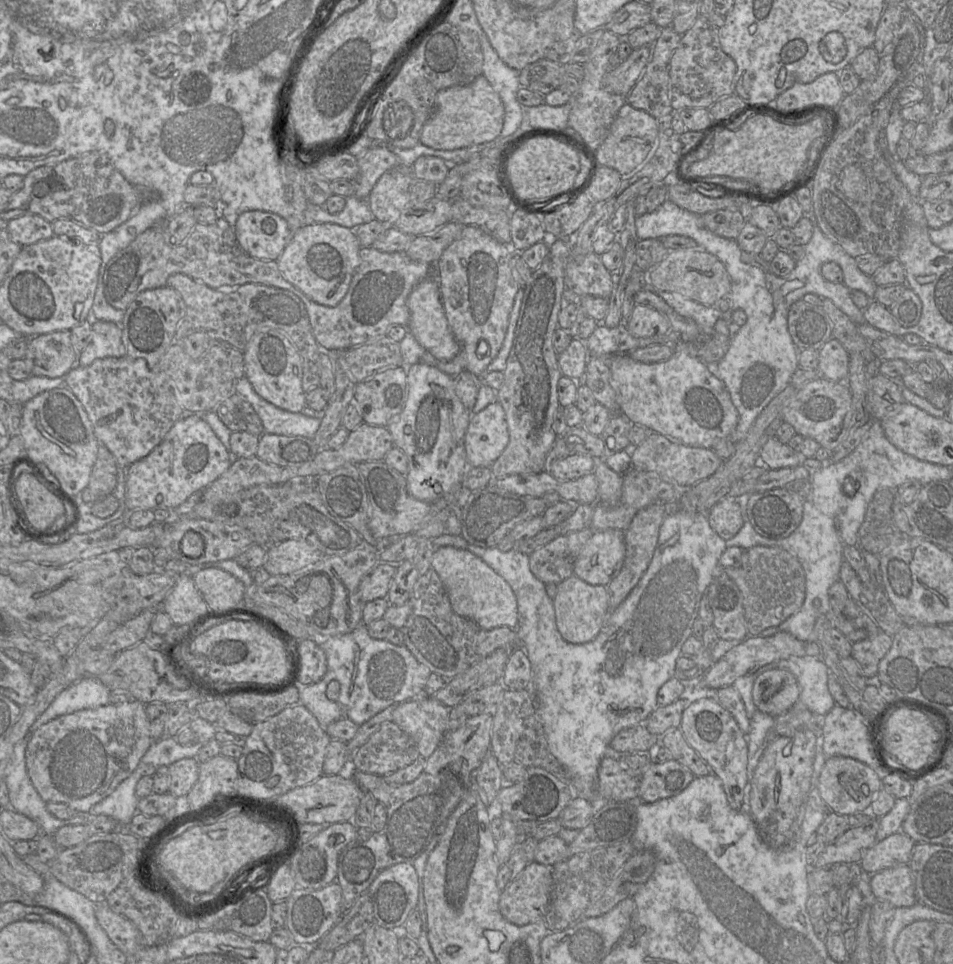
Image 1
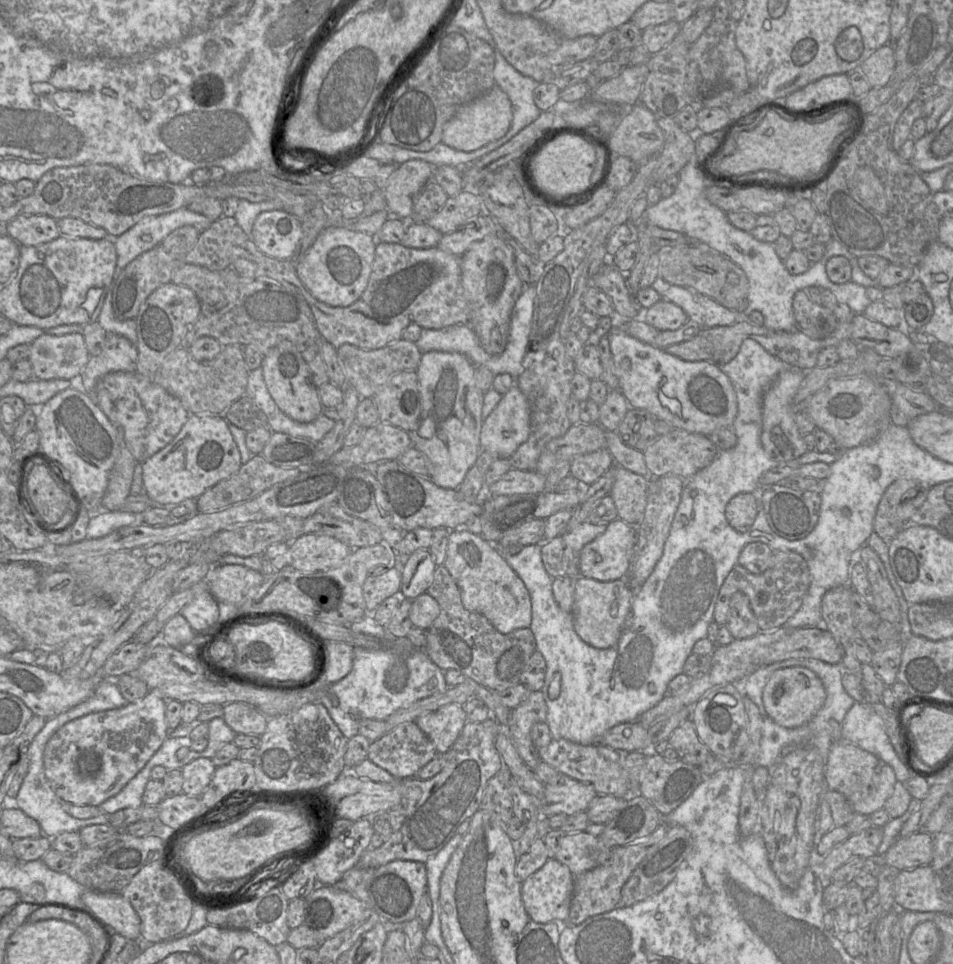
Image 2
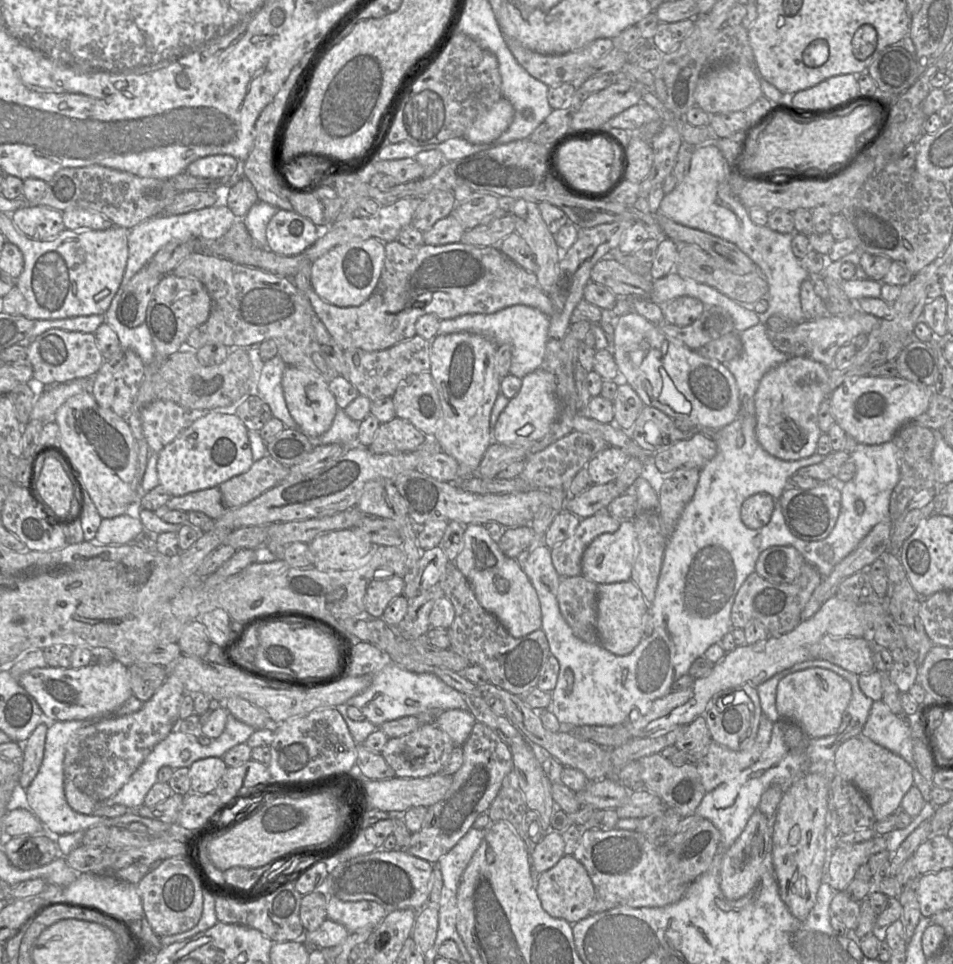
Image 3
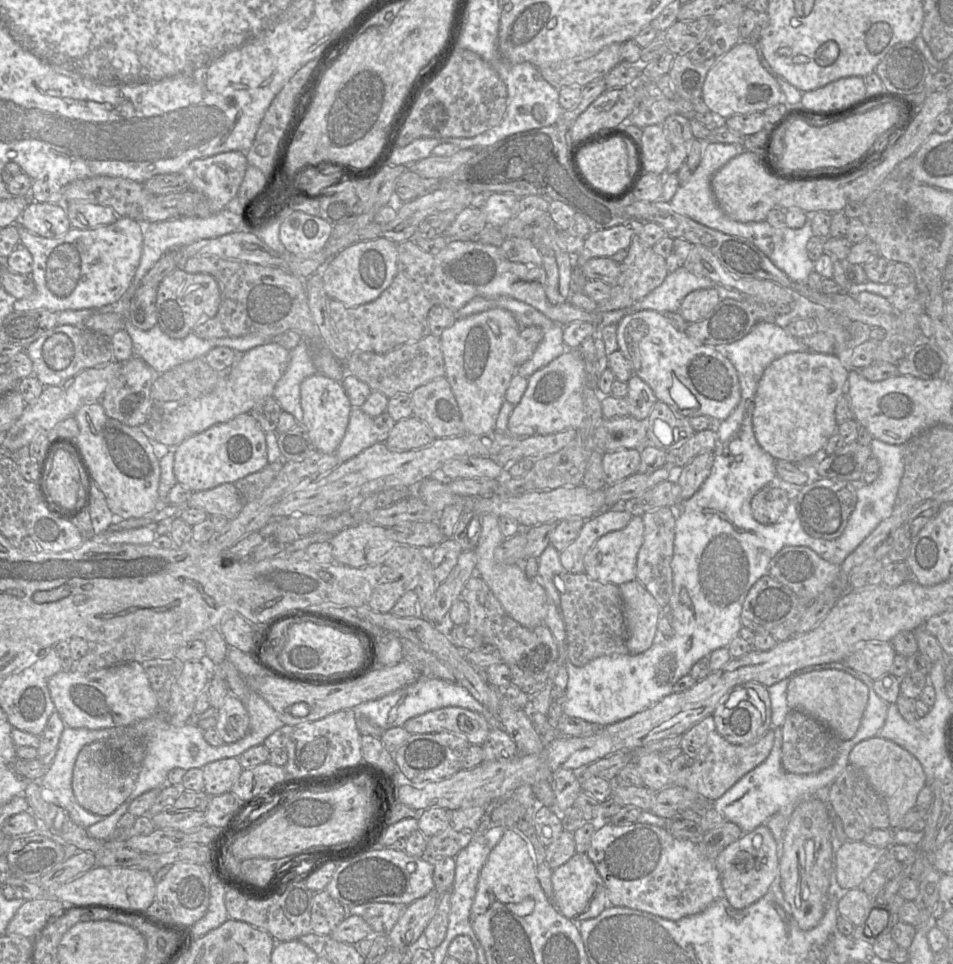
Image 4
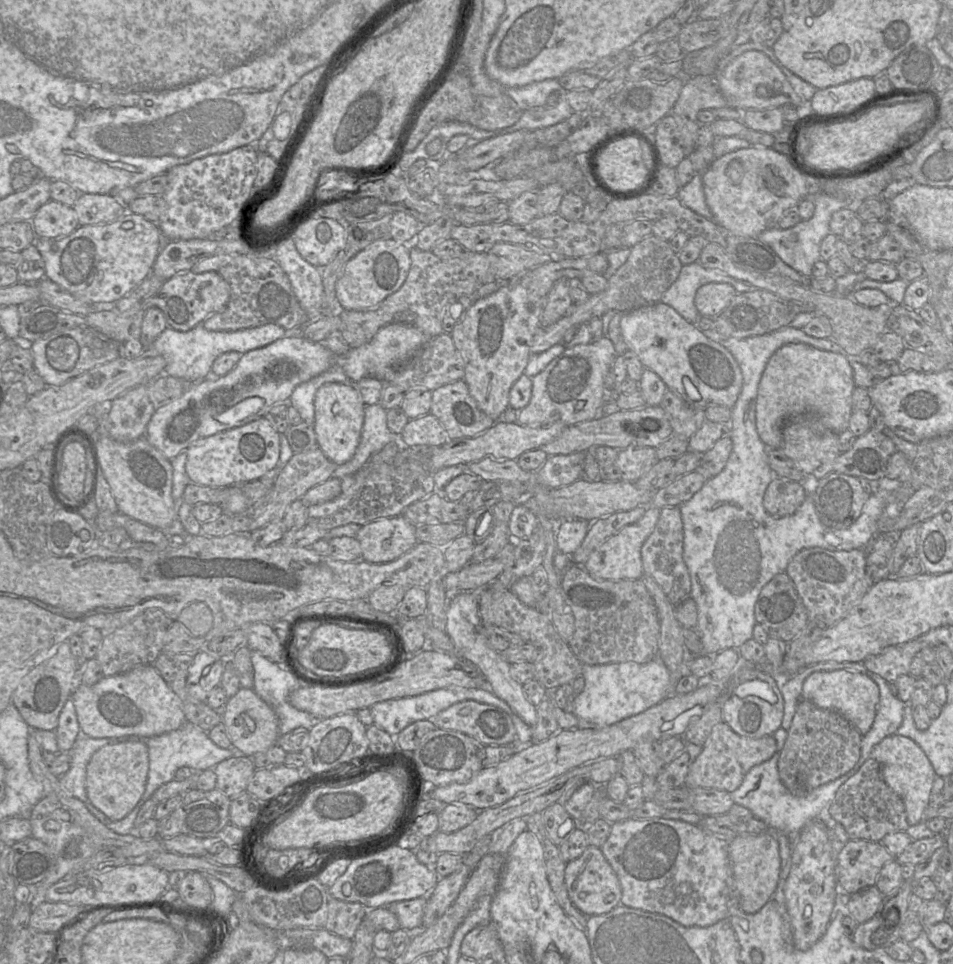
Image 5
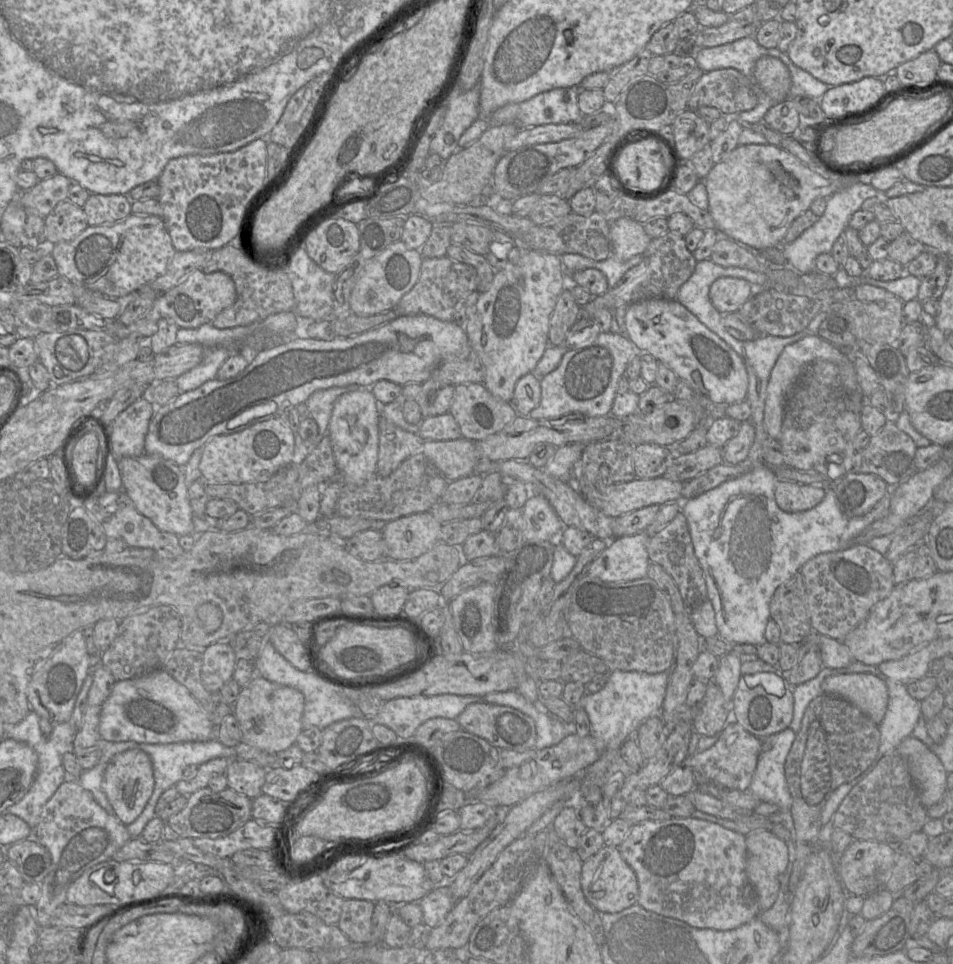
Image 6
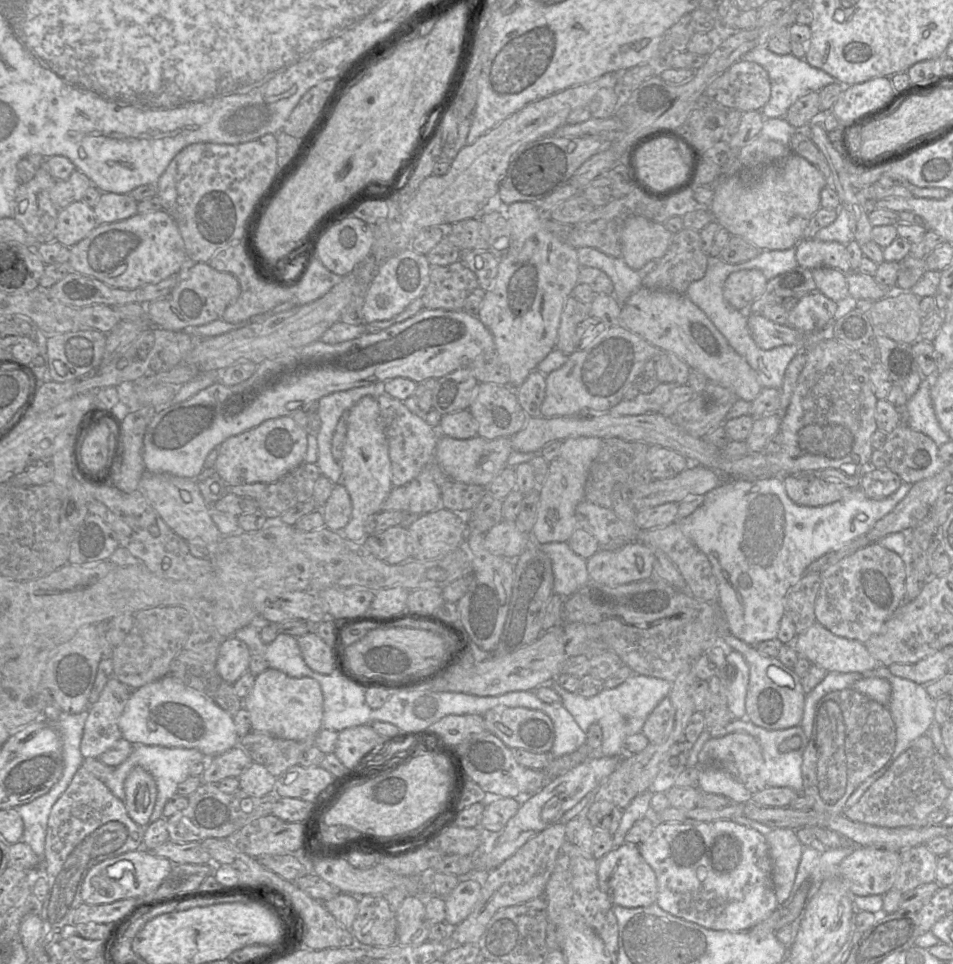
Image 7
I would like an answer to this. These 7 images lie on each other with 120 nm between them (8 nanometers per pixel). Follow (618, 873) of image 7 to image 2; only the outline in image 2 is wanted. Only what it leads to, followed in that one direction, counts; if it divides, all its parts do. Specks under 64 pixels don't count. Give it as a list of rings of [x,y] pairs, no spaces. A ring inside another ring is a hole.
[[[549,858],[539,870],[522,881],[522,902],[530,919],[537,923],[556,922],[564,924],[569,915],[574,878],[574,874],[566,865],[554,858]]]

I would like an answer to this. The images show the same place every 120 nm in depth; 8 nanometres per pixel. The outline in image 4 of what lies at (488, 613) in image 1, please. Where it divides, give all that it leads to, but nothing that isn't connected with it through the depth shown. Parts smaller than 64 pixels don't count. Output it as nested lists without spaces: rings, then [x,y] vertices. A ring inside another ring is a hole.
[[[493,514],[481,515],[481,534],[477,546],[474,549],[476,556],[476,574],[487,584],[493,595],[500,602],[505,612],[520,625],[526,628],[534,628],[544,624],[547,614],[547,596],[544,588],[536,579],[529,578],[524,570],[523,563],[507,565],[498,563],[495,560],[495,551],[504,540],[499,528],[499,517]]]

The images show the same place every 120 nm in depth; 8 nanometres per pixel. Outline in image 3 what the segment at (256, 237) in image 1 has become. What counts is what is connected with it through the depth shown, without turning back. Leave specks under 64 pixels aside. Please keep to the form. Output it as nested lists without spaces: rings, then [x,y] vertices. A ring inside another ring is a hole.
[[[278,210],[266,227],[267,249],[281,256],[296,256],[318,239],[316,225],[293,211]]]

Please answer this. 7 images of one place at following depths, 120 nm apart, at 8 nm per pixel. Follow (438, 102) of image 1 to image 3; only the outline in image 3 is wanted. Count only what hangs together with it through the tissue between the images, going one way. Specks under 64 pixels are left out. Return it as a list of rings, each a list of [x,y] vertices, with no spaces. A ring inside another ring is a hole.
[[[502,97],[469,127],[462,138],[472,144],[492,143],[509,128],[513,117],[512,104]]]

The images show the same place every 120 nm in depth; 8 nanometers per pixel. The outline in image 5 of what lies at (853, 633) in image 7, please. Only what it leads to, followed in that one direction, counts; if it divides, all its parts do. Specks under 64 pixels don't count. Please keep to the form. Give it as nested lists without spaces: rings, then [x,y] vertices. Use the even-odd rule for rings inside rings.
[[[820,547],[800,550],[790,560],[785,572],[793,581],[807,610],[808,620],[831,627],[856,606],[875,583],[866,571],[865,549],[830,551]]]

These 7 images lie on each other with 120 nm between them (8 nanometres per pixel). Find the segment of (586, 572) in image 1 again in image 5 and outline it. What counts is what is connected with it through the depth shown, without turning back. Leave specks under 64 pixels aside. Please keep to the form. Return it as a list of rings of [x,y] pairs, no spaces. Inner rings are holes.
[[[647,507],[644,515],[635,523],[625,526],[617,534],[606,539],[588,557],[582,565],[584,569],[598,580],[620,581],[641,579],[644,570],[641,559],[641,548],[653,532],[659,516],[660,510],[655,507]]]

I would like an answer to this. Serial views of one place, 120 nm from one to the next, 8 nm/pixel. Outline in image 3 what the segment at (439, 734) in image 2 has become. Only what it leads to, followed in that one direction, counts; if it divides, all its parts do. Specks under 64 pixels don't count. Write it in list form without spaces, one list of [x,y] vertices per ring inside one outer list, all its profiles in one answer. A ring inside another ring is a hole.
[[[451,709],[438,712],[434,724],[444,731],[457,746],[462,746],[476,722],[467,710]]]

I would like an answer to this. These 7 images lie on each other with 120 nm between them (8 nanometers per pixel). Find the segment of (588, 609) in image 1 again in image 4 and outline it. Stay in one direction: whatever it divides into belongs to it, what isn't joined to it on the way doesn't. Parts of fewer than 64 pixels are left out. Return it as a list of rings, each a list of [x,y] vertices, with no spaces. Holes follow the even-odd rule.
[[[636,579],[619,585],[626,628],[626,647],[637,655],[654,643],[660,606],[650,592]]]

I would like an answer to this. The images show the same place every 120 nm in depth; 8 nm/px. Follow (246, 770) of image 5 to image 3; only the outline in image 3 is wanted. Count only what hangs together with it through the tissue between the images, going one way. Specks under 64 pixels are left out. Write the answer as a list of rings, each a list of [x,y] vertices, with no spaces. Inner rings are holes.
[[[208,757],[195,761],[189,767],[191,792],[199,795],[214,792],[226,769],[226,764],[219,757]]]

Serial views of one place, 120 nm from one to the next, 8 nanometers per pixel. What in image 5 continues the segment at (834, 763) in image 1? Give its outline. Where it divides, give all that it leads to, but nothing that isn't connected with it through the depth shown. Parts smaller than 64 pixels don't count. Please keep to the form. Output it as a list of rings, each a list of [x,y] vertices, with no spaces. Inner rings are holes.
[[[893,734],[873,747],[871,758],[879,763],[885,783],[902,798],[909,825],[922,822],[922,814],[929,805],[931,789],[937,777],[924,751],[912,739]]]

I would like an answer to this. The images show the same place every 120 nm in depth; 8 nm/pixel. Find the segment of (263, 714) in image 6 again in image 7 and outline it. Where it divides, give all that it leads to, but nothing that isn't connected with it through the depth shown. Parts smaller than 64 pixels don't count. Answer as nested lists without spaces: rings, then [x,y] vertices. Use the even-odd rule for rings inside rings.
[[[268,668],[256,676],[251,693],[243,700],[243,708],[250,714],[252,731],[285,740],[302,741],[314,738],[322,729],[323,702],[321,686],[315,679],[294,678]]]

